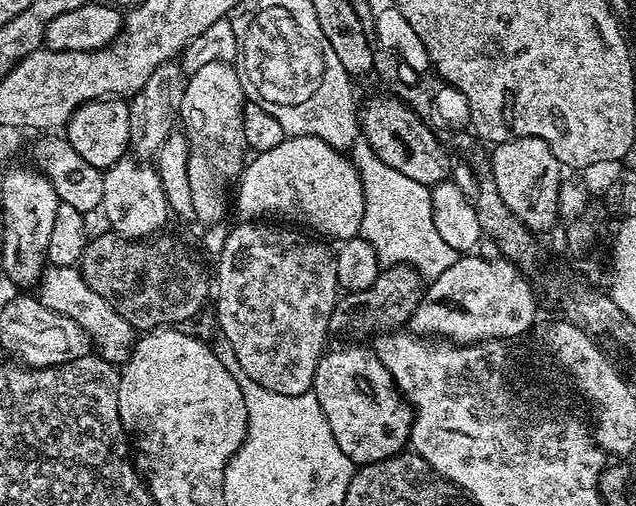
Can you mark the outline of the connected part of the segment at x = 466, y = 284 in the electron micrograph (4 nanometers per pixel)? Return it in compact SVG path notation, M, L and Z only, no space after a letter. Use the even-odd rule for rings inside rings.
M477 254L461 255L452 267L434 278L423 291L420 304L411 316L408 328L413 334L433 336L442 340L449 340L457 345L474 342L514 340L516 336L526 334L534 317L538 314L538 298L525 278L523 269L510 261L500 257L498 259L484 259Z

